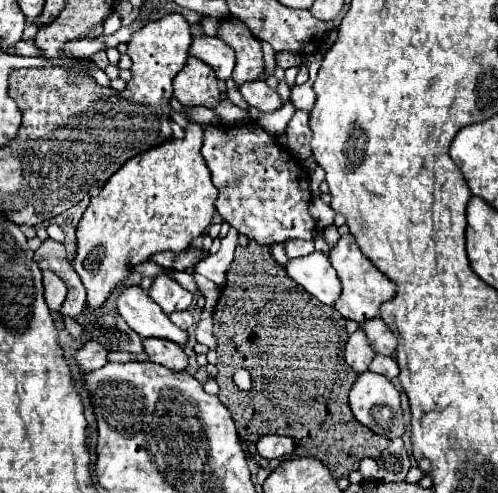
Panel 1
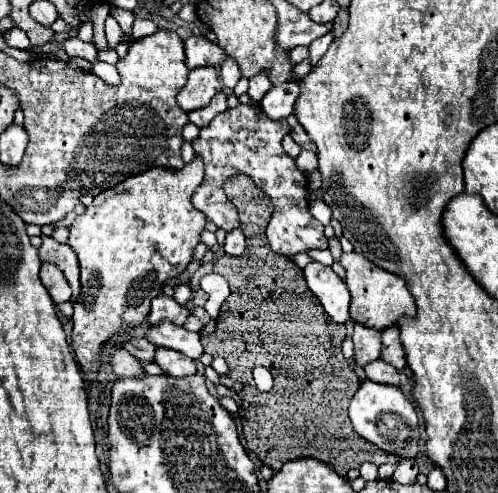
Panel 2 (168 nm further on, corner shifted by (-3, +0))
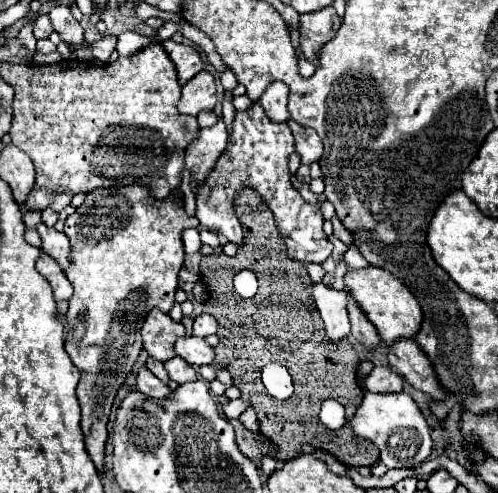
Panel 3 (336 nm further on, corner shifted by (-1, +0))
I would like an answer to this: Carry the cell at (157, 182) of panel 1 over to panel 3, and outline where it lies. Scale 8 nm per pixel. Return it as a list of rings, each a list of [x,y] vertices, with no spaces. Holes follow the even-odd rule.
[[[129,185],[119,191],[93,189],[85,195],[83,205],[77,207],[75,213],[69,215],[65,221],[63,233],[69,237],[71,245],[71,255],[69,255],[71,265],[65,269],[65,275],[75,289],[73,297],[69,299],[69,311],[67,311],[67,325],[71,331],[65,337],[65,351],[81,371],[81,381],[77,385],[77,399],[81,405],[81,431],[85,435],[85,449],[99,473],[103,471],[103,461],[105,461],[105,443],[109,435],[107,425],[113,399],[139,357],[141,351],[139,331],[145,321],[145,315],[153,307],[161,309],[163,313],[169,313],[175,303],[179,271],[183,267],[183,257],[185,257],[181,231],[187,227],[199,227],[199,223],[197,217],[185,215],[179,191],[173,193],[173,199],[157,201],[149,199],[149,195],[145,195],[145,187],[137,185]],[[159,209],[165,209],[167,215],[161,217]]]

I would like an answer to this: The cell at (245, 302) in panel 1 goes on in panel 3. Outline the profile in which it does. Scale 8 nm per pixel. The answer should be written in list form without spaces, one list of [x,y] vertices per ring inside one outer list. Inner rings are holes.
[[[243,189],[235,199],[235,211],[245,227],[245,243],[237,249],[237,255],[227,257],[225,253],[215,253],[203,257],[199,263],[199,273],[209,293],[203,311],[213,315],[219,323],[215,363],[229,363],[229,373],[241,389],[241,397],[253,403],[253,409],[257,411],[261,435],[279,447],[279,461],[297,457],[301,445],[309,443],[317,449],[329,451],[347,467],[377,463],[377,447],[369,439],[357,437],[351,425],[331,431],[319,421],[319,407],[325,399],[337,399],[347,411],[347,421],[363,401],[363,389],[357,383],[359,357],[353,345],[347,339],[341,343],[329,343],[329,339],[325,339],[321,317],[313,303],[313,283],[307,269],[303,263],[289,259],[285,243],[279,239],[273,213],[261,205],[257,191]],[[243,269],[257,271],[259,291],[253,299],[243,299],[235,293],[233,277]],[[271,361],[279,361],[293,377],[295,393],[287,401],[273,399],[261,383],[261,367]]]

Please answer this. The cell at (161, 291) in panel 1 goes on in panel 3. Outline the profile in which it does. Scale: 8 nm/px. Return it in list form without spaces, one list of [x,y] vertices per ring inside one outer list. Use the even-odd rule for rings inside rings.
[[[149,311],[143,329],[143,349],[149,353],[149,357],[157,361],[169,361],[175,357],[175,341],[177,337],[185,335],[183,323],[175,323],[169,315],[163,311]]]

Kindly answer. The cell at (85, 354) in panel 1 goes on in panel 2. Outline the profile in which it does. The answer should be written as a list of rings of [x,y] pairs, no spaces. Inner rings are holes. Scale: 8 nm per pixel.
[[[123,349],[113,351],[111,369],[113,369],[113,373],[117,373],[121,377],[133,377],[133,375],[143,375],[145,373],[143,367],[139,365],[139,361],[131,353],[127,353]]]

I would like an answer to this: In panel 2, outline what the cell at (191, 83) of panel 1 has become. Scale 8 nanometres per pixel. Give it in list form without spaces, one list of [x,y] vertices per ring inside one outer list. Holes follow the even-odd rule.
[[[197,67],[189,71],[187,85],[177,93],[177,103],[183,111],[207,107],[213,95],[221,91],[221,81],[215,67]]]

